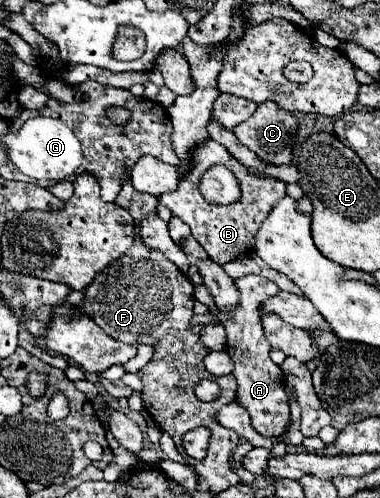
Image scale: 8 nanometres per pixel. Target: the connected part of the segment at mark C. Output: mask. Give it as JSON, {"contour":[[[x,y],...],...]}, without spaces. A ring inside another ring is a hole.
{"contour":[[[262,102],[262,104],[258,104],[256,112],[248,120],[240,122],[234,128],[234,134],[244,146],[248,146],[252,152],[256,152],[262,160],[268,160],[270,164],[276,164],[276,166],[290,164],[292,162],[294,136],[298,134],[298,120],[296,120],[294,114],[280,108],[278,104]]]}

